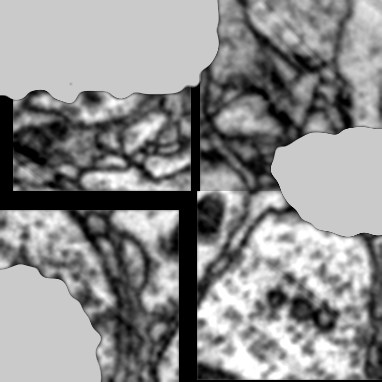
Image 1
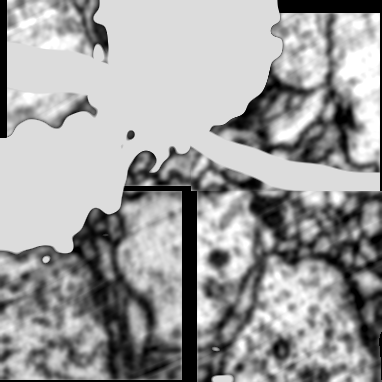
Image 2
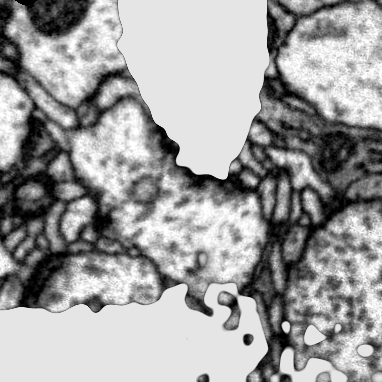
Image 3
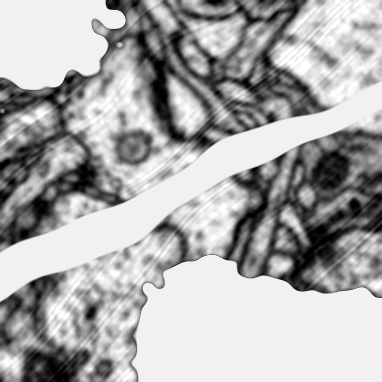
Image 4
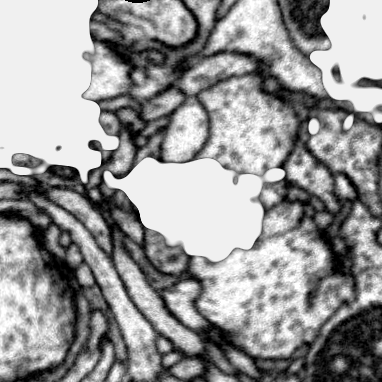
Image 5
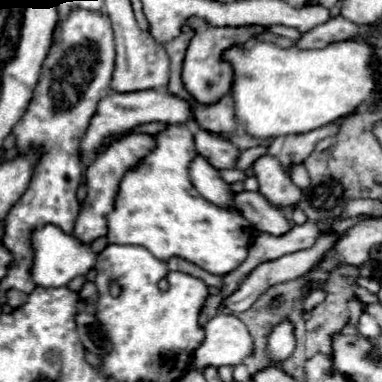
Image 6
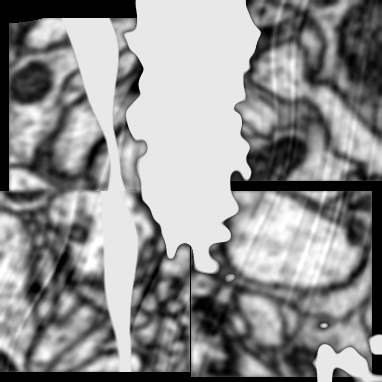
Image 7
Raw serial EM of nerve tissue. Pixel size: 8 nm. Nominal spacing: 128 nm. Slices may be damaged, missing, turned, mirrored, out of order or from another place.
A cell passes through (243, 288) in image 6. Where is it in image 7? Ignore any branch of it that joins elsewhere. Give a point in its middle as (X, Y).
(182, 262)

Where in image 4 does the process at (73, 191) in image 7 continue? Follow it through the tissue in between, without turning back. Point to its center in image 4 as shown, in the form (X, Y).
(117, 302)

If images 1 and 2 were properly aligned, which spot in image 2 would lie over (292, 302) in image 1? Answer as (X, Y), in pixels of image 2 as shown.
(303, 364)

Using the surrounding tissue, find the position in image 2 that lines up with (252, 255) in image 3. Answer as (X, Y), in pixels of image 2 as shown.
(133, 266)

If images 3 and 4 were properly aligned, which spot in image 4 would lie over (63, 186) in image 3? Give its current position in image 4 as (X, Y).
(55, 130)

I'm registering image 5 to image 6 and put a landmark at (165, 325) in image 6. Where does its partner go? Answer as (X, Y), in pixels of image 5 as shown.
(252, 286)

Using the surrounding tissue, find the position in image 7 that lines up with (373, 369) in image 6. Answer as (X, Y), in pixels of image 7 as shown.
(372, 169)

